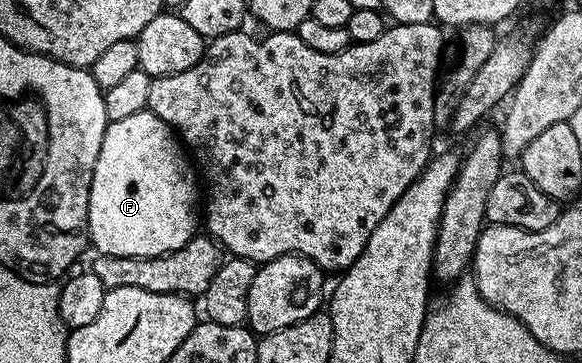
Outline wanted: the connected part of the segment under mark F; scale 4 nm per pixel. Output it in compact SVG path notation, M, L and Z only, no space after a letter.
M149 109L135 112L135 116L126 116L124 120L115 120L105 127L103 144L99 148L99 160L95 160L95 172L89 189L89 241L97 254L107 256L163 256L172 250L183 248L187 240L191 240L199 230L199 174L187 153L186 147L179 141L172 126L169 126L159 116L155 116Z

